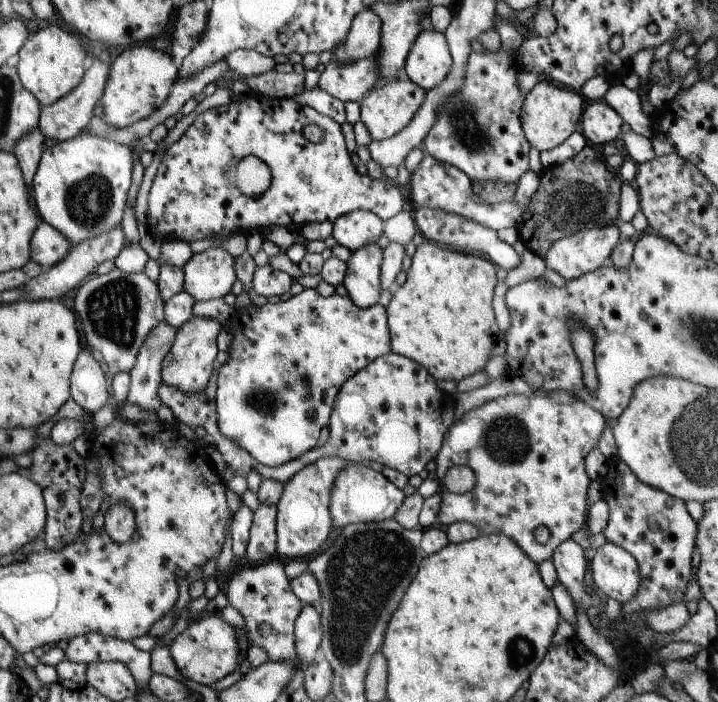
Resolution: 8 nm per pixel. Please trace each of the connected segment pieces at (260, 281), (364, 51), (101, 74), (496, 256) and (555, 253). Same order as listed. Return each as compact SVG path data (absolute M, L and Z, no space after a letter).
M269 265L256 267L252 274L252 290L258 296L274 300L289 291L293 278L284 272L273 270Z
M359 11L350 22L343 45L335 48L333 59L346 63L373 54L379 48L381 23L374 12Z
M108 53L98 59L88 59L83 76L77 86L74 86L65 96L59 97L55 102L39 106L38 128L46 136L48 144L70 139L87 126L89 119L93 116L93 108L95 108L97 100L101 98L112 59L113 57L110 57Z
M423 208L413 210L413 219L416 224L417 231L424 237L430 238L435 244L442 244L446 248L453 246L459 250L467 250L467 252L481 252L485 254L494 265L503 268L506 272L517 266L519 255L511 248L511 245L505 244L496 235L493 229L481 226L479 223L465 218L464 216L450 213L439 208Z
M607 223L598 227L583 227L578 232L569 237L556 240L545 254L543 261L545 267L549 267L558 272L565 280L577 278L582 274L591 272L599 268L603 263L609 261L609 256L613 247L618 243L618 224Z

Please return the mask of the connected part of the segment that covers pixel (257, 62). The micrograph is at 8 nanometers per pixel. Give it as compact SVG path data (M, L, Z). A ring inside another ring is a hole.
M237 49L225 55L224 61L229 70L240 77L257 76L273 70L272 57L260 55L253 49Z

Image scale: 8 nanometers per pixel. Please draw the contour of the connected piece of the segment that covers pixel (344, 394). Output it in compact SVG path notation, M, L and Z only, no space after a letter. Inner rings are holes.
M385 353L375 358L348 378L335 396L328 422L328 439L321 447L315 447L296 459L278 467L265 466L253 460L251 466L262 478L273 478L280 483L293 476L300 468L312 463L319 457L336 456L349 463L379 462L407 478L419 474L429 460L436 457L443 435L453 422L453 398L443 394L435 385L435 379L418 362L409 360L397 353Z

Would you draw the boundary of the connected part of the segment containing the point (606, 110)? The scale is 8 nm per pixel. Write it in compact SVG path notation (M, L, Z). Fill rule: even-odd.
M603 100L591 101L582 110L579 132L591 144L612 143L621 134L622 118Z

